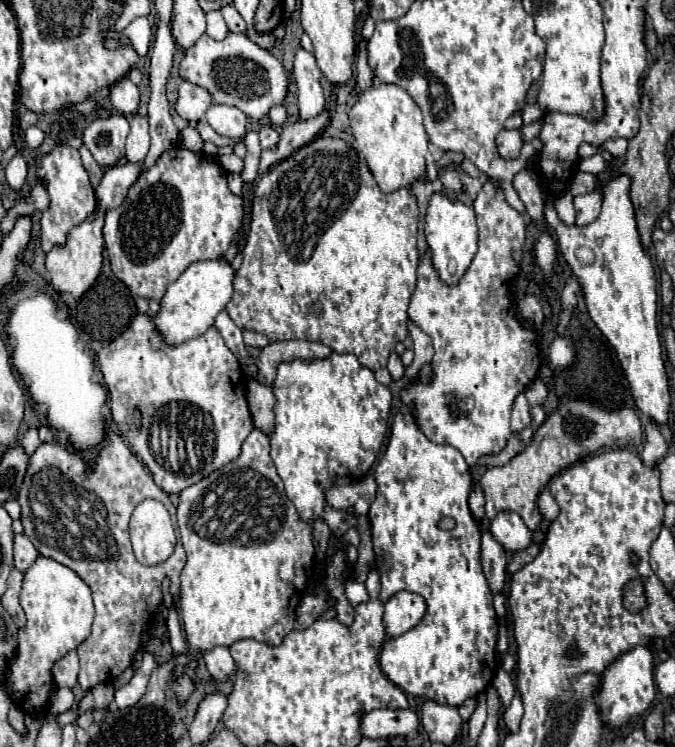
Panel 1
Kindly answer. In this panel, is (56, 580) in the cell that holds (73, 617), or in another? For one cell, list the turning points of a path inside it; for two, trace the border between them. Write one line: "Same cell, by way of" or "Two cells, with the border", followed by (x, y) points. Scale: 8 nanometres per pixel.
Same cell, by way of (71, 617)

